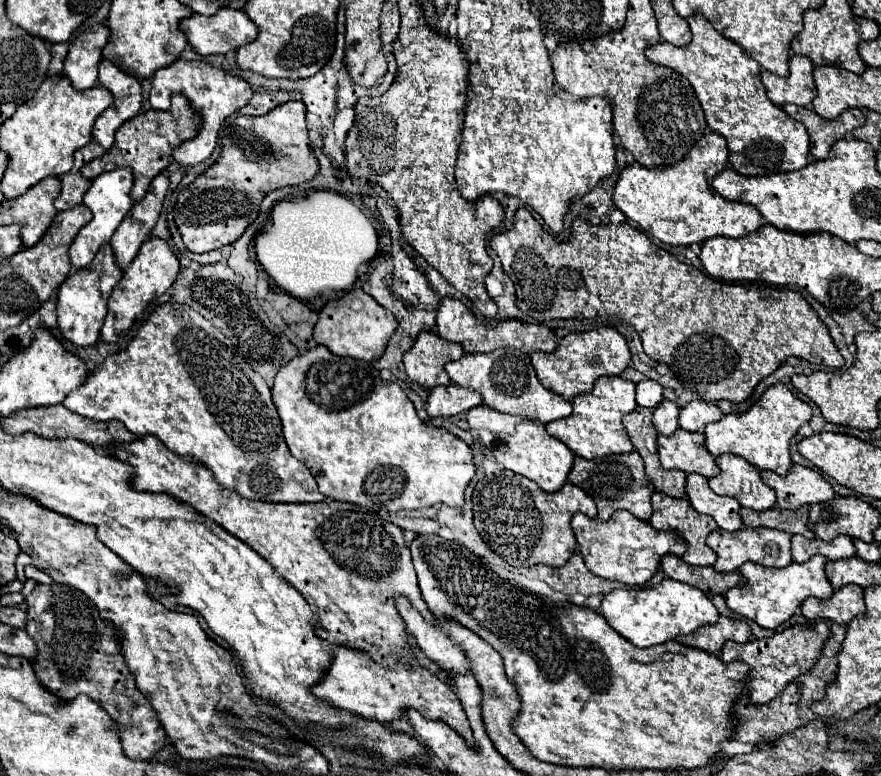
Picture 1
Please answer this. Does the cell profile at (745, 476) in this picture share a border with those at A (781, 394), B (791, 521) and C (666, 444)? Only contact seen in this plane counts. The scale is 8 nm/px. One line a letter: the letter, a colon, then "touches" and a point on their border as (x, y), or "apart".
A: touches (740, 457)
B: touches (756, 510)
C: touches (717, 466)

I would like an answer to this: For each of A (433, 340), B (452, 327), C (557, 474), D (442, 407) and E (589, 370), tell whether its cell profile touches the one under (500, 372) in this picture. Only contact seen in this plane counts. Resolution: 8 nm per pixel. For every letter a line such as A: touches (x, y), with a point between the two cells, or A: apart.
A: touches (449, 361)
B: touches (496, 349)
C: touches (512, 414)
D: touches (469, 389)
E: touches (542, 384)

